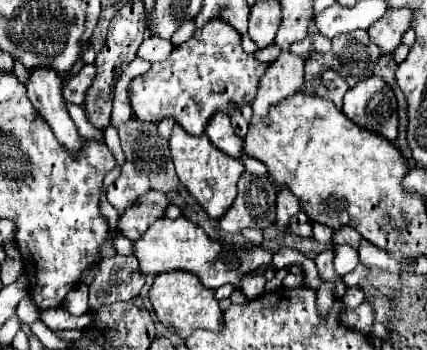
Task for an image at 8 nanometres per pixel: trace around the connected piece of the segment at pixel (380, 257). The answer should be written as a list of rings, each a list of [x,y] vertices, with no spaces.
[[[361,238],[361,246],[359,246],[359,258],[363,264],[371,266],[371,268],[381,268],[381,270],[387,270],[395,276],[401,276],[401,262],[391,258],[385,250],[379,250],[377,246],[369,244],[365,238]]]

